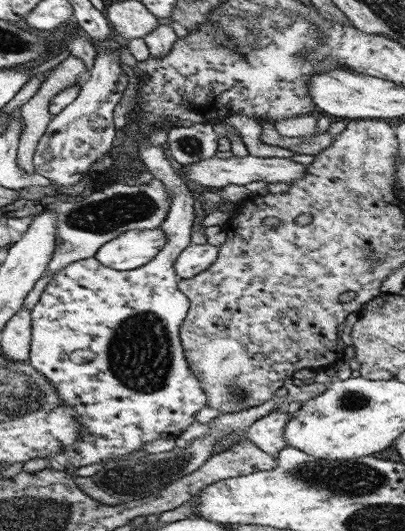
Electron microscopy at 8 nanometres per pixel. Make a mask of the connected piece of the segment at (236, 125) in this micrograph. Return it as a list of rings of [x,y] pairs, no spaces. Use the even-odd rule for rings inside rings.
[[[232,113],[224,119],[224,122],[230,124],[242,138],[242,142],[249,151],[249,155],[266,158],[290,158],[294,155],[294,152],[290,152],[286,148],[264,145],[261,141],[262,126],[254,118],[244,114]]]

